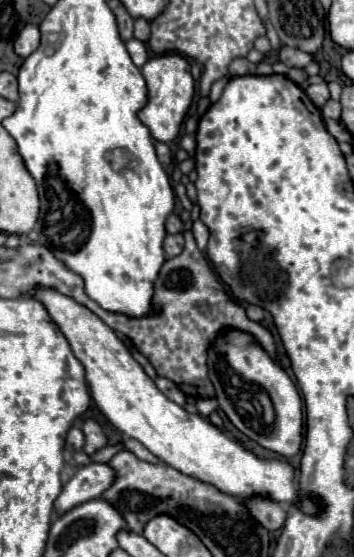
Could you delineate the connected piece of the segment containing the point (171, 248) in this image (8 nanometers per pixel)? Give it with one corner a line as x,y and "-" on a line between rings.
166,235
166,241
164,241
164,251
168,257
176,257
182,253
182,247
184,247
184,237
182,235

